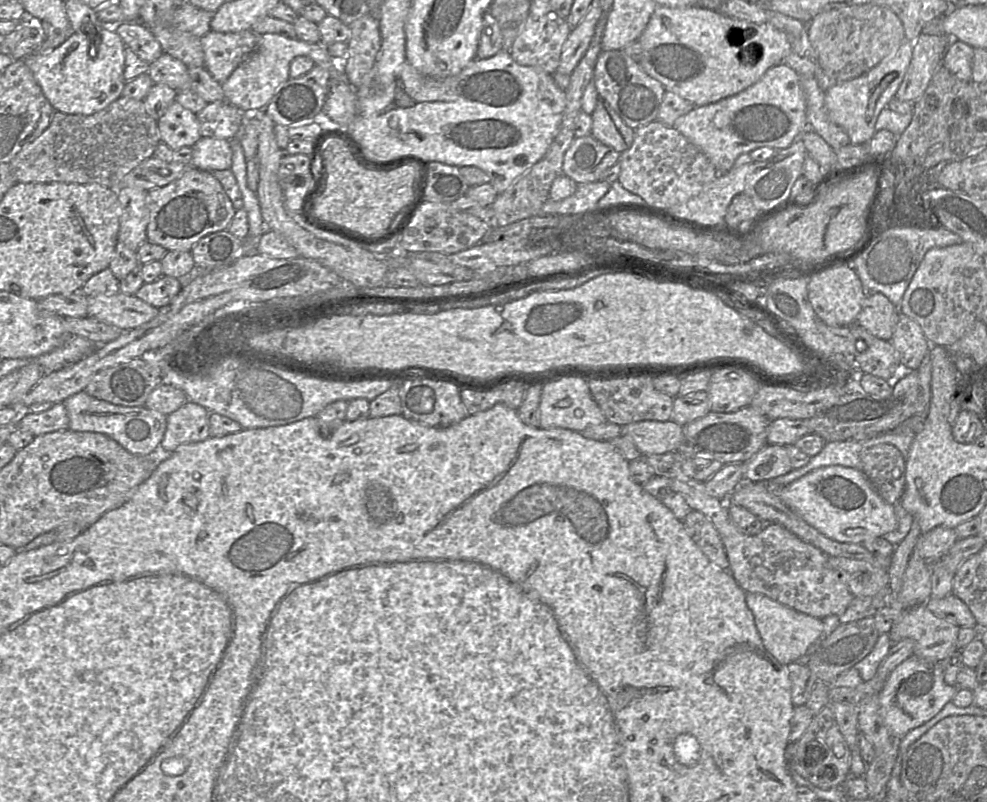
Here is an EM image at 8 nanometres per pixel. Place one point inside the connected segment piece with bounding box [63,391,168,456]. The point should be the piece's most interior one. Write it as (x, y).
(140, 430)

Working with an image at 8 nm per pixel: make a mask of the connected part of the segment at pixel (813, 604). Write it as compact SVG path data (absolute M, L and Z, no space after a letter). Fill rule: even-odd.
M671 479L671 489L673 493L682 494L691 509L702 513L712 522L723 542L729 561L729 572L746 593L762 594L784 606L818 619L839 616L854 599L862 597L856 596L849 589L840 571L827 565L826 557L821 550L801 540L781 525L767 523L760 533L749 536L741 532L732 522L727 501L710 496L706 492L704 482Z

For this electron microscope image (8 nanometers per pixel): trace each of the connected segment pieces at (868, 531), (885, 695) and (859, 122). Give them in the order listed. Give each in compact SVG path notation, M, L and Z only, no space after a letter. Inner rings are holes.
M818 468L782 488L777 497L808 525L836 542L861 545L898 527L896 505L884 501L866 475L854 468Z
M912 654L892 670L879 692L880 716L889 735L902 738L910 730L925 723L951 701L958 689L945 683L941 665Z
M906 39L896 52L859 77L838 83L825 93L825 108L829 119L848 135L850 143L867 143L875 134L875 123L882 109L894 98L910 64L913 43Z

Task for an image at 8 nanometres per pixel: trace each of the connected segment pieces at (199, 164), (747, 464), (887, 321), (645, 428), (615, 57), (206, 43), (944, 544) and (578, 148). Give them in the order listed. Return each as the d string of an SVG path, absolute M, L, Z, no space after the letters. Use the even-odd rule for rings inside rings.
M202 137L192 147L190 161L193 168L203 171L230 169L232 164L231 141L212 137Z
M765 445L754 456L743 462L744 480L760 482L785 475L792 463L783 445Z
M867 293L856 324L875 337L889 341L899 315L898 308L881 293Z
M640 421L622 426L622 435L628 436L642 455L657 455L680 449L683 427L673 421Z
M623 50L602 51L596 61L593 81L601 99L632 129L645 126L658 119L658 111L666 92L664 86L649 76Z
M251 30L236 33L210 31L200 39L205 68L217 82L223 83L256 49L259 35Z
M937 527L921 534L913 553L918 554L924 560L934 560L947 553L957 540L954 529Z
M590 136L575 138L564 155L562 173L577 184L593 183L601 180L602 174L618 163L620 153Z

